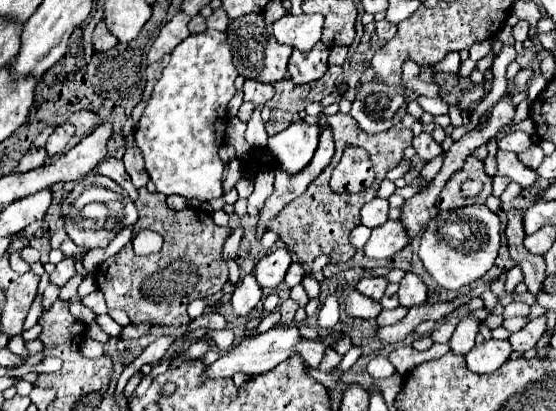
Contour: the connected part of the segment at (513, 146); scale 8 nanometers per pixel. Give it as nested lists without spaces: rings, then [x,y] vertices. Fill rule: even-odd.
[[[515,130],[511,134],[505,134],[501,140],[499,140],[499,148],[501,150],[511,150],[515,154],[521,154],[525,152],[527,148],[531,146],[531,136],[521,132],[521,130]]]

